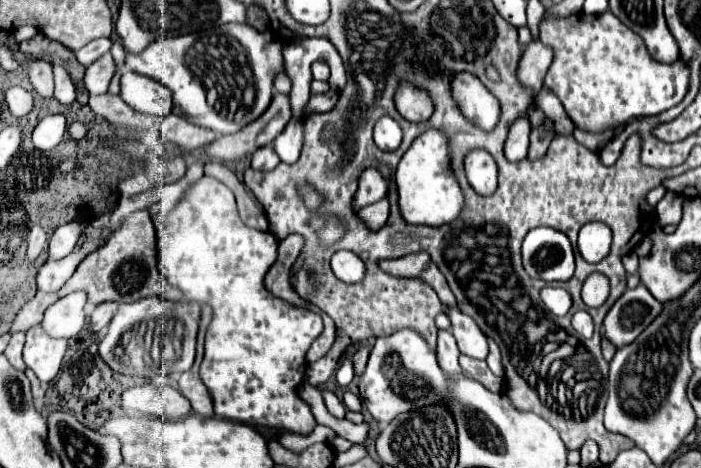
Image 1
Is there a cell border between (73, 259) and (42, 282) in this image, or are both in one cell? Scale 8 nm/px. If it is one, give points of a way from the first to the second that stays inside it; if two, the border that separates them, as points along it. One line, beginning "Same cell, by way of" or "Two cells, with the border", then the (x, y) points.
Same cell, by way of (44, 275)

